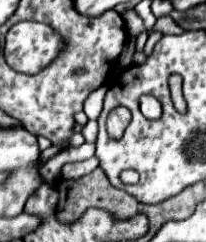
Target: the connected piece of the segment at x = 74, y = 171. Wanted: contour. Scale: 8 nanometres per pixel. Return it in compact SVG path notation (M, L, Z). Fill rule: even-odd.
M92 157L92 159L80 161L80 163L66 163L66 165L62 167L62 173L64 173L66 179L80 179L82 175L92 173L96 167L98 167L98 159Z

